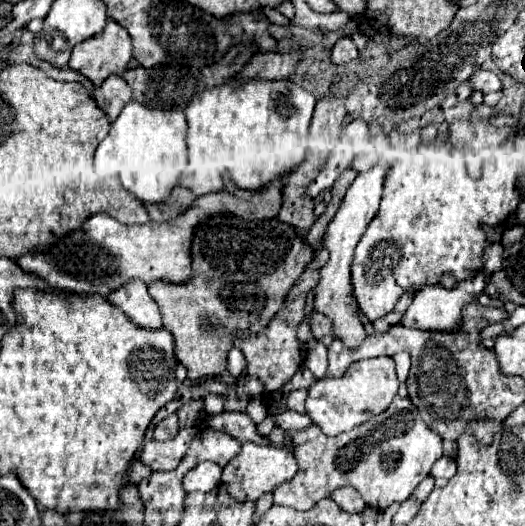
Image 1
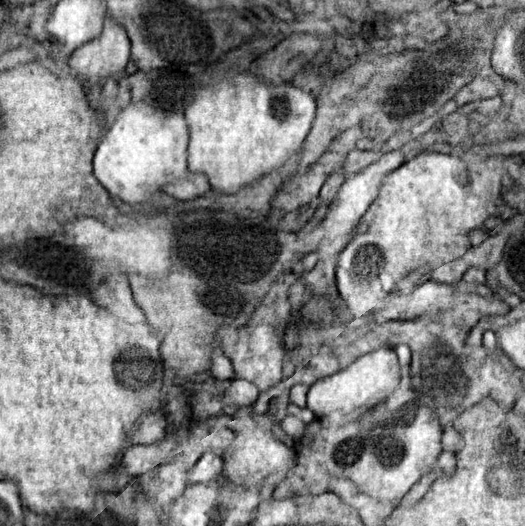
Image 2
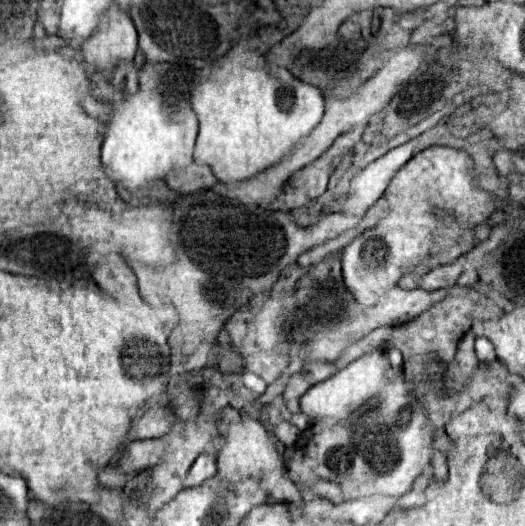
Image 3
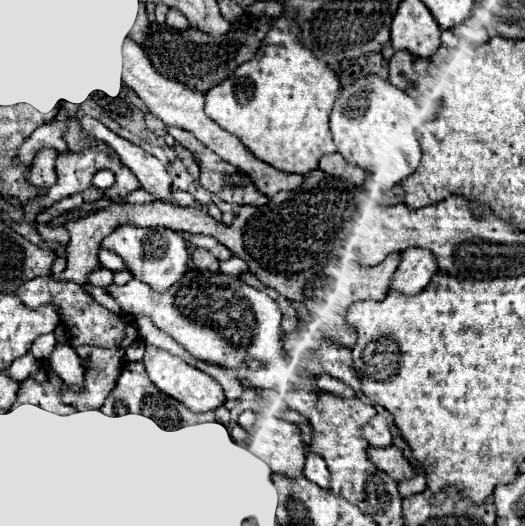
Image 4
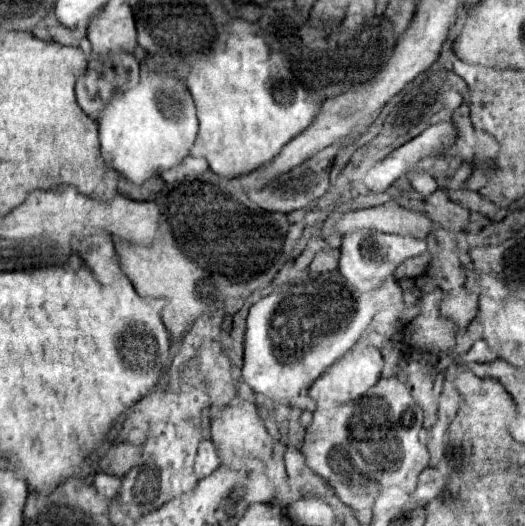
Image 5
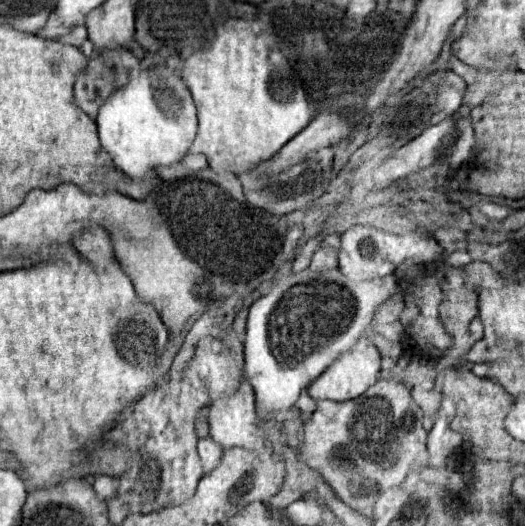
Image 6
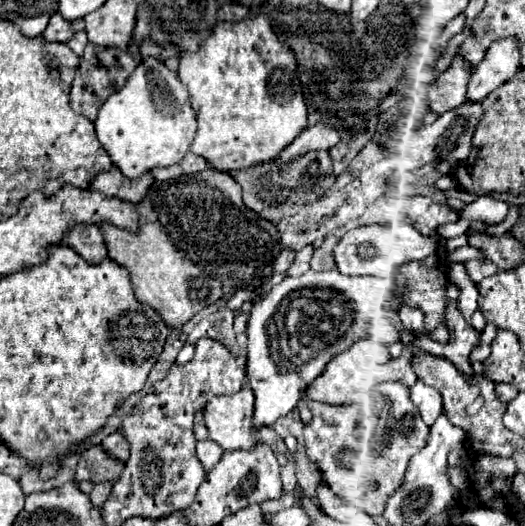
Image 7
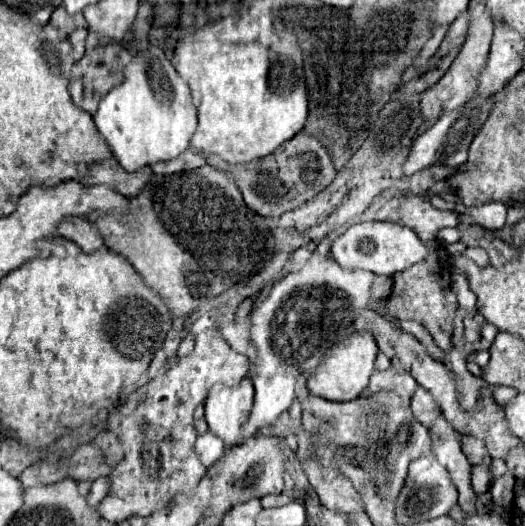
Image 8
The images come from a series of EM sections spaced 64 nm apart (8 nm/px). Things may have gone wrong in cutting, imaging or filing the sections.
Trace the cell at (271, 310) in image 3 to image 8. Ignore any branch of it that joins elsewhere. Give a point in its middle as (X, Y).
(308, 312)

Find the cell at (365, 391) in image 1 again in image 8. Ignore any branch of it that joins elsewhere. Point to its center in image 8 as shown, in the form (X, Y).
(345, 372)

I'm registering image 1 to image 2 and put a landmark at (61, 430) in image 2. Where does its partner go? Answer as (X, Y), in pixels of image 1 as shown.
(74, 424)

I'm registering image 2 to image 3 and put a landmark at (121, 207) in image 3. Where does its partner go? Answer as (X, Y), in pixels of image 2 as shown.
(114, 213)

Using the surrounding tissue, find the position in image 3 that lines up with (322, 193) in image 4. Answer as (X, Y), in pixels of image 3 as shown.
(205, 198)

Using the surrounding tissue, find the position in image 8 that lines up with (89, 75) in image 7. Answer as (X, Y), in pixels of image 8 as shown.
(90, 71)

